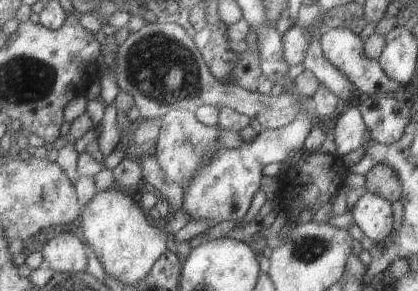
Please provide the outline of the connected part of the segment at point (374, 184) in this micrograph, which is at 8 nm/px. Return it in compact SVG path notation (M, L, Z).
M384 164L373 165L365 173L366 190L387 199L390 203L401 198L401 183L398 174Z

